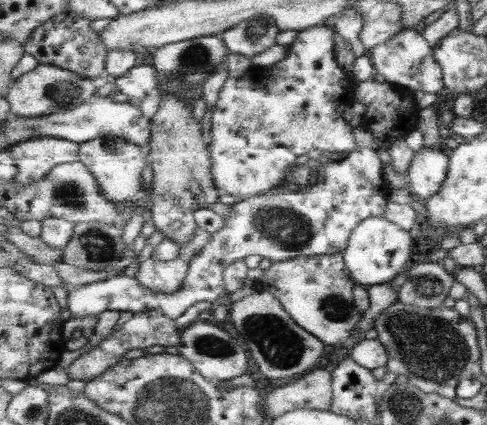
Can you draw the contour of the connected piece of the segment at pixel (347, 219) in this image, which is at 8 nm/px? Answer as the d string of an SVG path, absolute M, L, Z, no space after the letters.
M357 147L341 160L328 161L319 170L317 182L305 188L291 191L283 185L273 187L264 193L243 198L231 205L231 211L224 215L225 226L213 233L211 240L203 247L201 254L190 261L187 278L183 286L174 293L157 292L135 277L114 275L106 280L96 281L88 285L70 287L67 296L67 309L72 317L98 316L104 311L131 311L134 314L148 310L160 310L172 319L184 315L194 303L210 301L217 304L224 293L224 269L238 259L248 255L260 255L273 262L286 261L301 255L317 256L324 254L342 254L348 247L352 233L364 219L384 217L388 204L388 193L391 185L383 178L384 163L379 152L370 147Z

